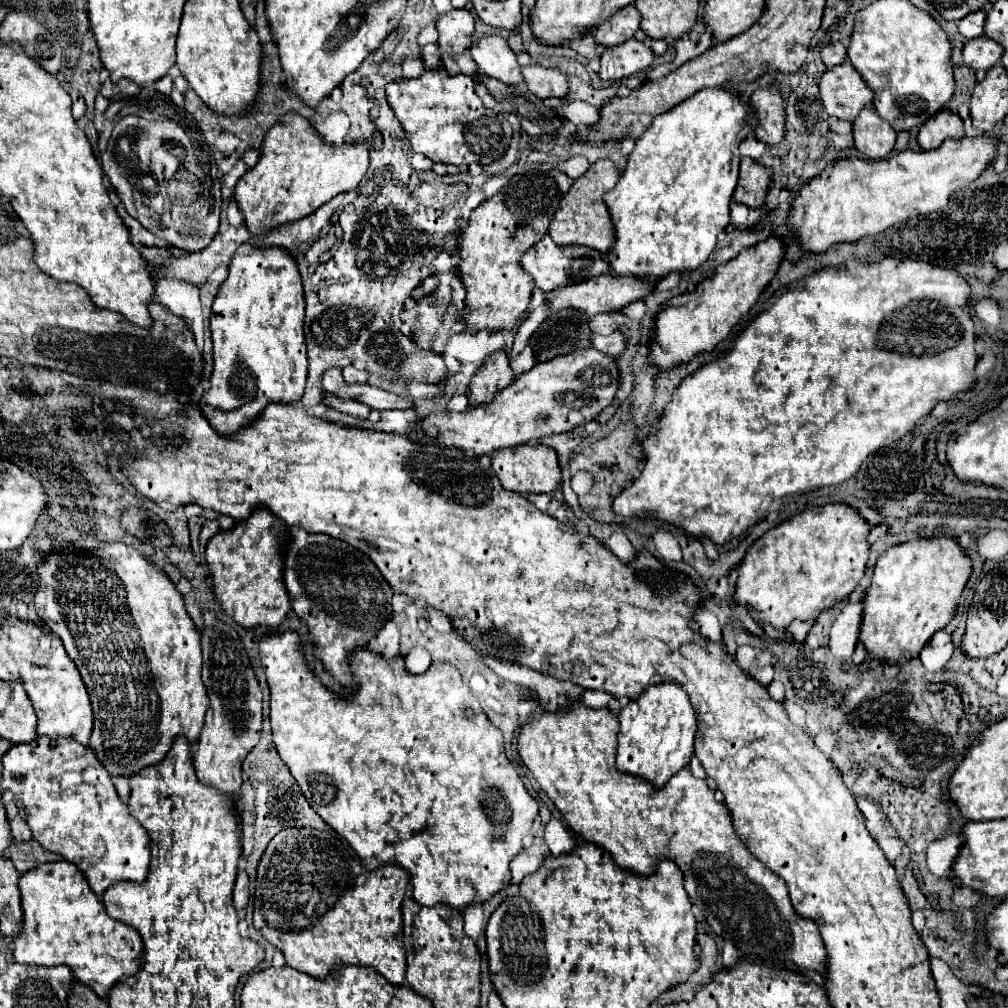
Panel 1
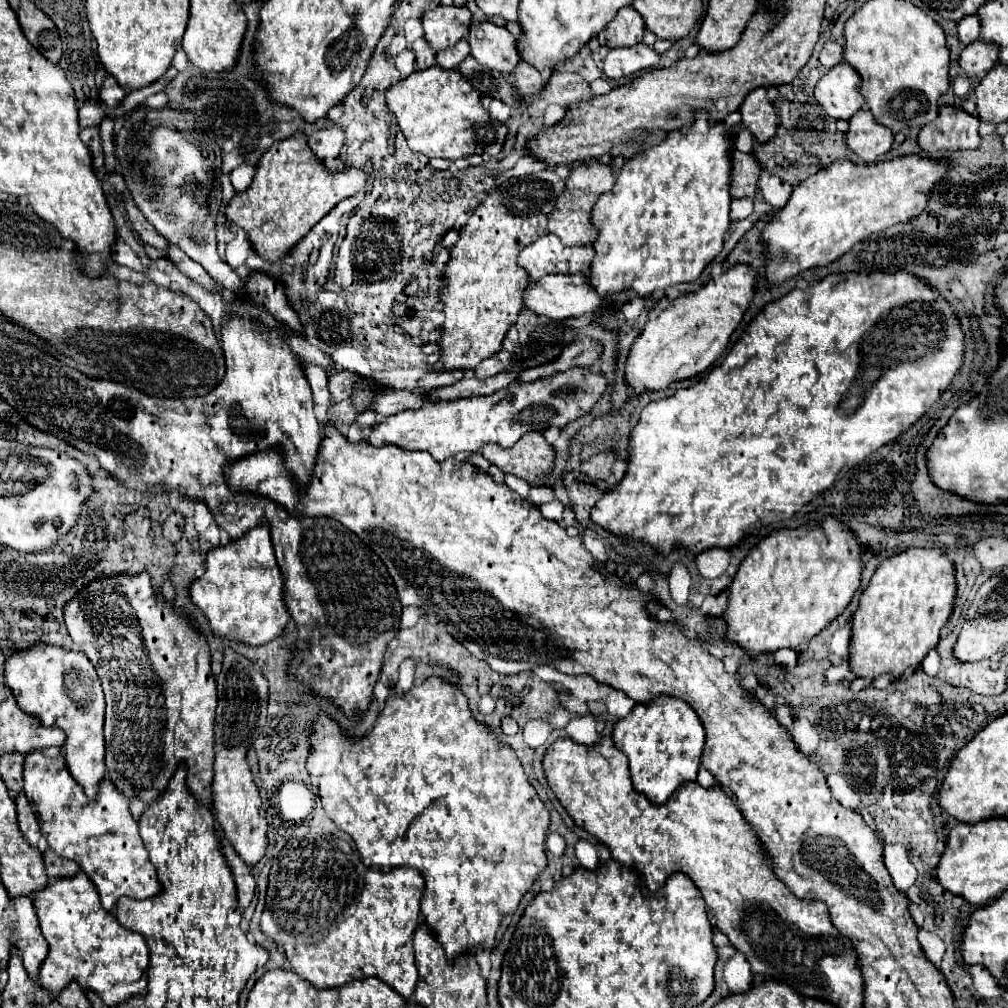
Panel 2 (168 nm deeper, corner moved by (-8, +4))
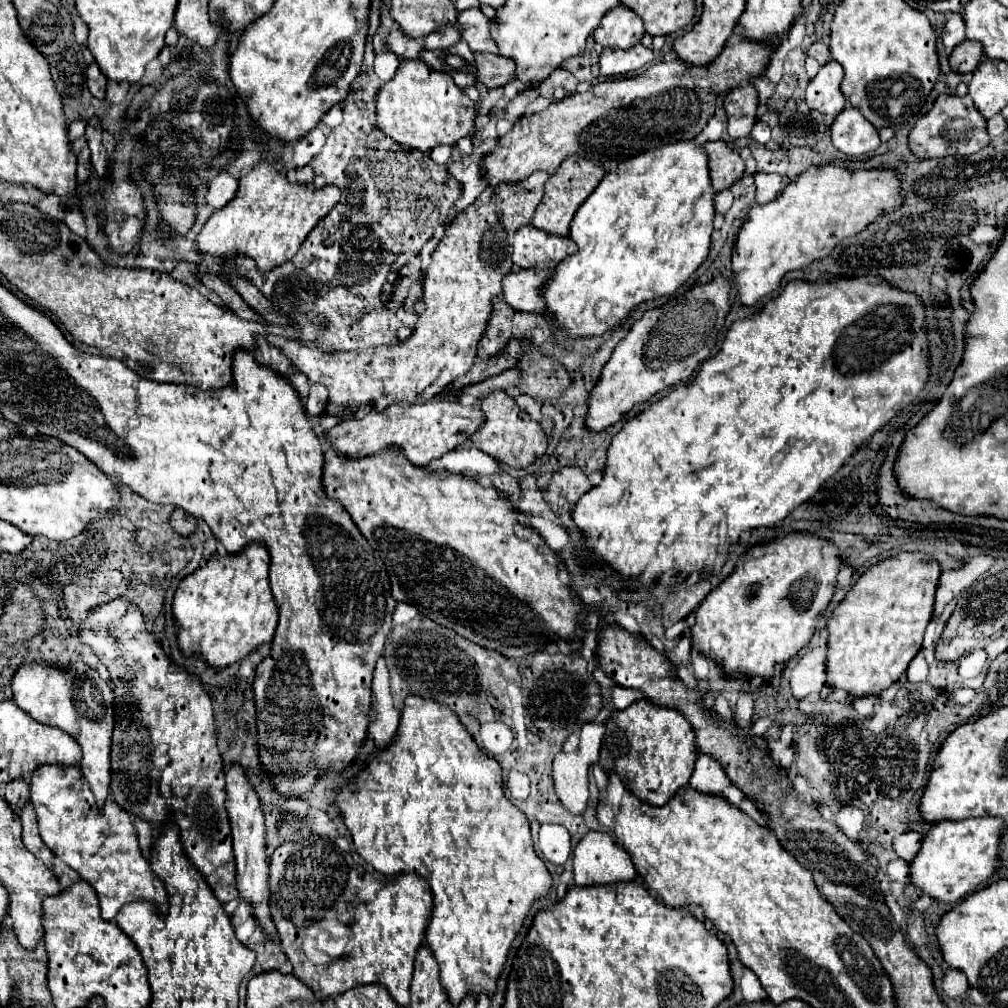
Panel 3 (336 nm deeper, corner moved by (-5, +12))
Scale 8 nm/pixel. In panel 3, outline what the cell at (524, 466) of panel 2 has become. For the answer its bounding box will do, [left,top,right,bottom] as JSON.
[472,390,548,470]

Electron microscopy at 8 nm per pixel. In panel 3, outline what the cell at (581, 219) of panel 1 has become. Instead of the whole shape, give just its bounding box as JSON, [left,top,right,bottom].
[532,154,604,236]

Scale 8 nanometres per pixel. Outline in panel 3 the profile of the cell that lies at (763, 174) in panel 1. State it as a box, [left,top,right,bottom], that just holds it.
[704,142,744,192]

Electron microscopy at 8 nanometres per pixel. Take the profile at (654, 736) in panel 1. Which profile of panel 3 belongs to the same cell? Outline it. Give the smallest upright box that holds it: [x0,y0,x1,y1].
[600,700,696,806]

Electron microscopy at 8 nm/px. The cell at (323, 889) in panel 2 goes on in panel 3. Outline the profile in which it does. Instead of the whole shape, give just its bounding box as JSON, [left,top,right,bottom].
[270,836,432,1006]

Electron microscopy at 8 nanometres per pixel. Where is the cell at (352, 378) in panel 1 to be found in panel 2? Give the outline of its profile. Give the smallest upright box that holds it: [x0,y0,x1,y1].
[329,372,357,404]

